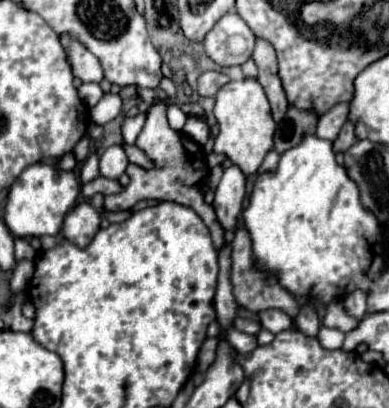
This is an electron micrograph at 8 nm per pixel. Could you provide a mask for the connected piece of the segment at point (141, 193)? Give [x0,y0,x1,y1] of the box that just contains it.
[104,103,224,249]

